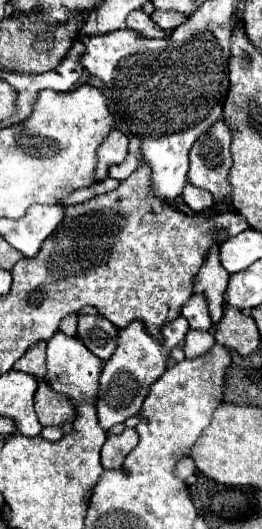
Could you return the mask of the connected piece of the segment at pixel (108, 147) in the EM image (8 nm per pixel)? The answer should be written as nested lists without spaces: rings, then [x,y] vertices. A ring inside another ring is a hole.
[[[111,130],[111,134],[103,140],[97,150],[97,168],[95,168],[95,182],[101,182],[109,176],[109,166],[121,164],[127,156],[127,136],[119,130]]]

